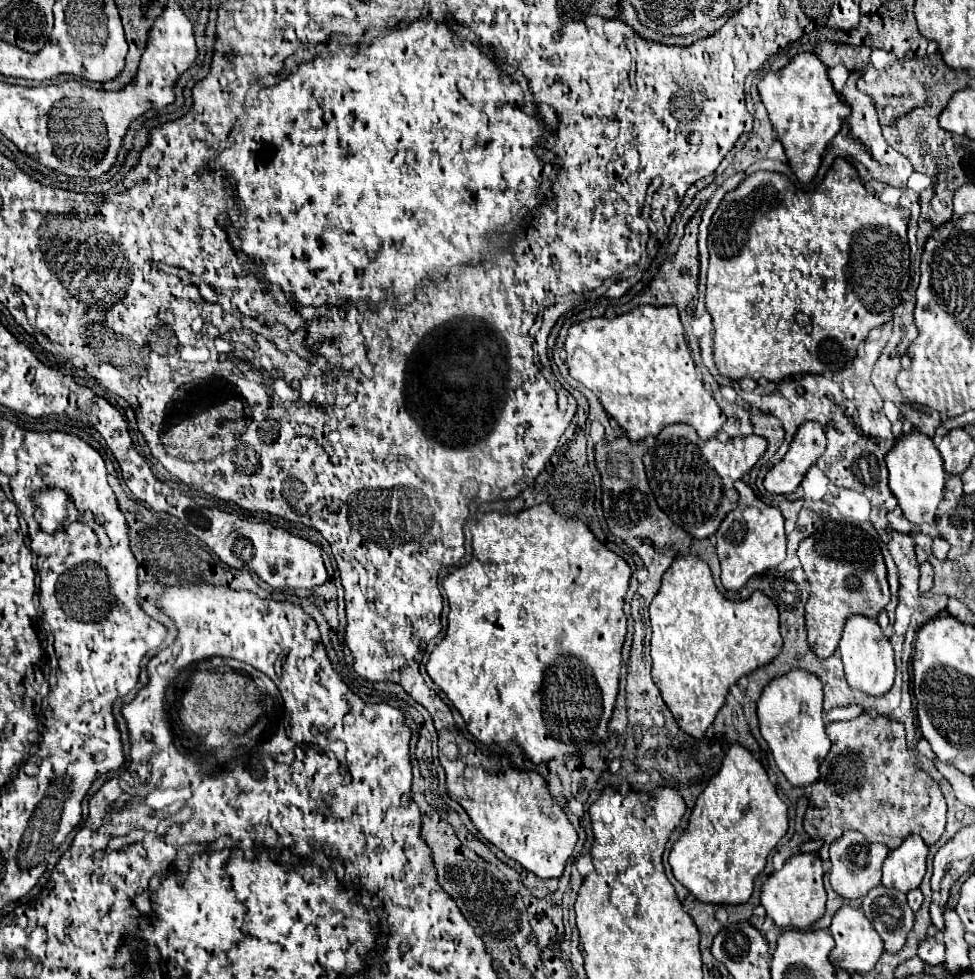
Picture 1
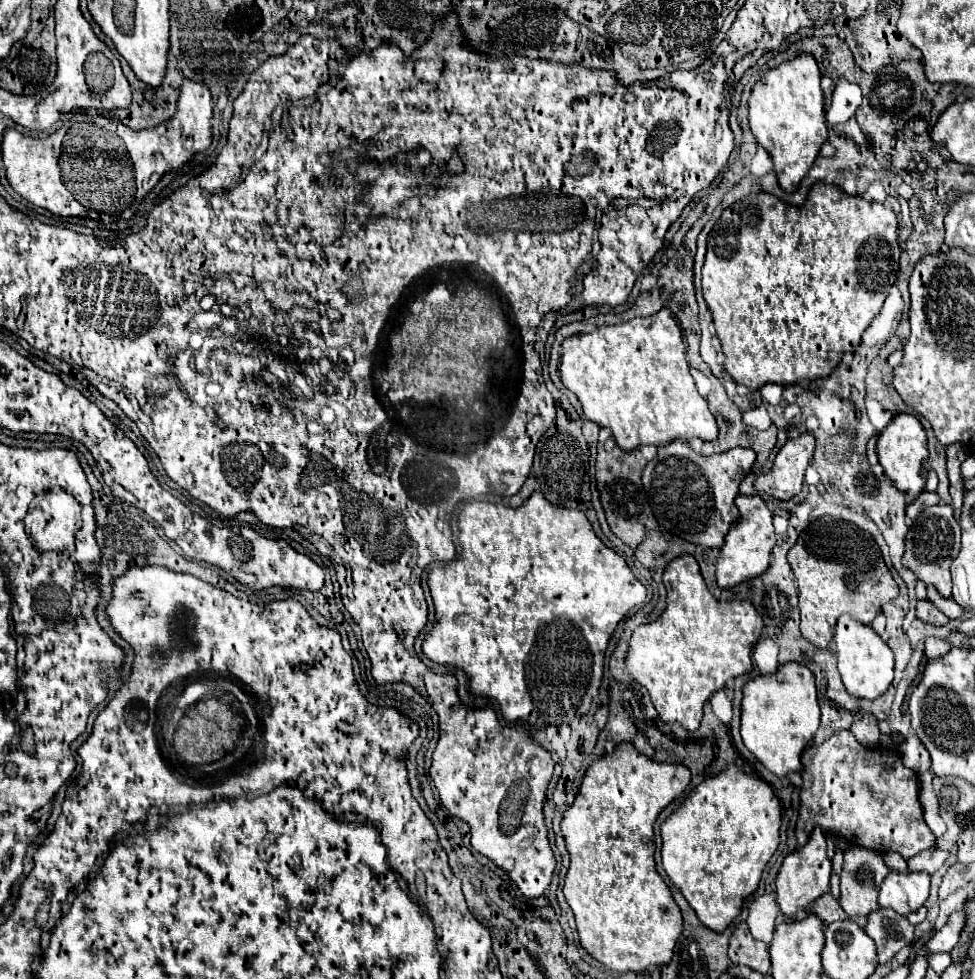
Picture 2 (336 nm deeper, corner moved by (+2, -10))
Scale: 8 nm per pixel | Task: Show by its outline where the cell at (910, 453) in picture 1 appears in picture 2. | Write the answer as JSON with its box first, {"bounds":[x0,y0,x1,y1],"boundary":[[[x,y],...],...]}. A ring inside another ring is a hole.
{"bounds":[877,414,927,496],"boundary":[[[895,414],[887,428],[877,438],[877,456],[879,464],[883,466],[885,474],[891,478],[891,482],[913,496],[919,496],[925,488],[925,462],[927,462],[927,434],[921,426],[921,422],[913,414]]]}

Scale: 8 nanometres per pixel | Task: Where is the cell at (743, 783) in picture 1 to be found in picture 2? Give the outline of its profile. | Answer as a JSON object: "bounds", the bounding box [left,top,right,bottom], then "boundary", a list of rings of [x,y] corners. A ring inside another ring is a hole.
{"bounds":[661,766,781,932],"boundary":[[[727,766],[721,774],[703,780],[661,824],[663,868],[707,928],[723,932],[741,914],[745,898],[757,890],[761,874],[779,846],[779,826],[781,802],[773,788],[761,778],[747,776],[737,766]]]}

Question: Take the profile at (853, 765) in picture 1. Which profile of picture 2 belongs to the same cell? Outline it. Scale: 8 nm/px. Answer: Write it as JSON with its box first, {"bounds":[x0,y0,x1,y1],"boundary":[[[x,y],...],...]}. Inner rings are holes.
{"bounds":[795,730,935,860],"boundary":[[[843,730],[843,732],[833,734],[831,738],[827,738],[827,740],[825,740],[823,744],[819,744],[819,746],[809,746],[809,748],[803,752],[803,756],[801,756],[801,764],[803,764],[803,772],[801,772],[801,776],[803,776],[801,808],[799,808],[797,828],[795,828],[799,846],[803,846],[803,844],[807,842],[811,830],[817,828],[817,826],[821,826],[825,832],[833,832],[833,834],[841,836],[843,840],[847,840],[847,844],[857,844],[857,846],[861,846],[861,848],[869,848],[869,850],[875,850],[875,852],[881,852],[881,854],[883,854],[883,852],[899,852],[905,860],[909,860],[911,856],[915,856],[915,854],[921,852],[921,850],[927,850],[927,848],[933,848],[933,846],[935,846],[935,836],[933,836],[933,832],[929,830],[929,826],[925,824],[925,820],[923,820],[923,806],[921,806],[921,802],[919,802],[919,776],[917,776],[915,772],[911,772],[907,766],[903,766],[901,756],[899,756],[895,750],[885,748],[885,746],[879,746],[879,748],[869,750],[869,748],[861,746],[849,730]]]}

